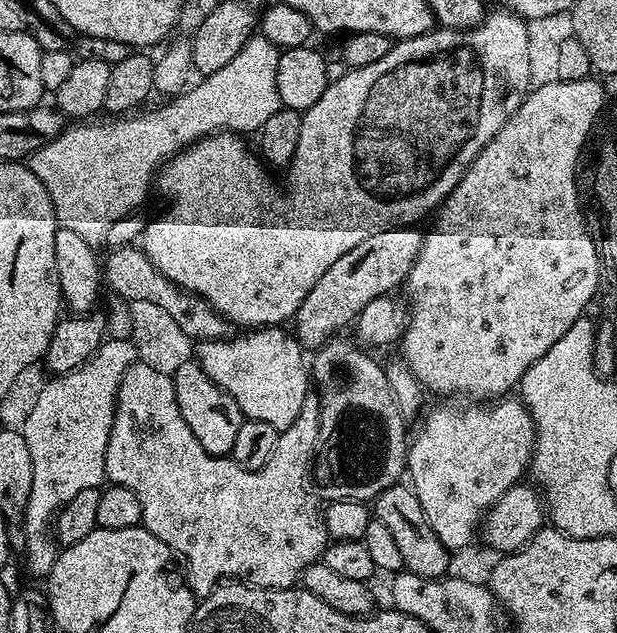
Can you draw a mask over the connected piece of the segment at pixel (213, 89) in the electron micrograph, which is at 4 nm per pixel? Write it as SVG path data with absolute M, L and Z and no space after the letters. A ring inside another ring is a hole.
M260 33L253 34L246 41L246 45L242 45L242 49L230 61L226 61L226 65L222 65L222 69L218 69L218 73L210 73L203 76L199 81L200 84L189 86L183 93L169 98L164 101L161 107L156 107L153 111L149 109L141 110L139 113L131 114L129 117L120 117L115 121L116 123L96 123L100 121L88 121L83 125L72 125L67 129L61 131L58 137L54 137L44 147L39 147L33 151L30 156L30 166L33 173L38 177L38 181L42 181L42 185L46 189L46 193L50 197L50 201L54 205L54 213L56 214L56 222L60 227L74 230L81 234L85 241L91 244L97 242L96 235L101 237L107 236L110 225L114 225L119 219L128 219L131 216L131 211L143 201L148 195L148 186L153 186L154 176L159 172L160 168L168 162L172 156L176 155L184 148L190 146L191 143L197 143L205 135L214 135L217 131L230 131L233 133L245 133L244 131L252 131L252 133L259 132L262 125L266 125L266 121L274 113L278 113L282 106L280 98L278 97L278 61L280 60L281 48L272 44L268 39L265 39Z

